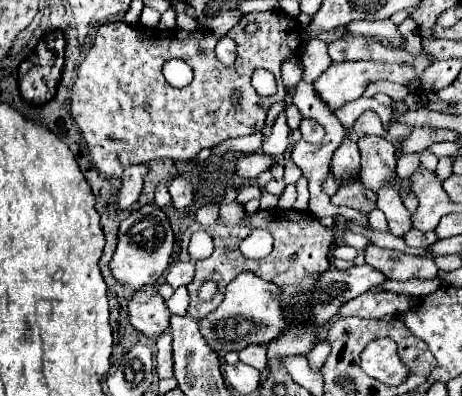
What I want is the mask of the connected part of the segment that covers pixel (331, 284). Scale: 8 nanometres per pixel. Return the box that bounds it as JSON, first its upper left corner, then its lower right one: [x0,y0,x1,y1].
[312,264,388,326]

